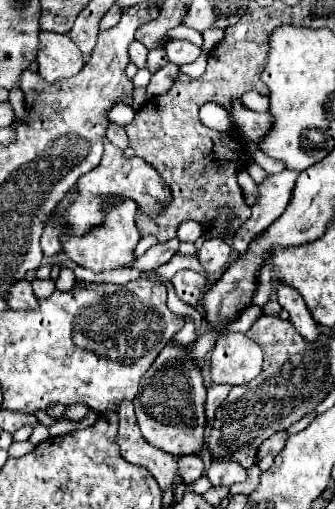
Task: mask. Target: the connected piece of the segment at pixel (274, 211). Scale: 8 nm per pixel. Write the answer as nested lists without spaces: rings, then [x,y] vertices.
[[[282,170],[280,174],[268,176],[264,178],[264,182],[258,184],[258,196],[256,204],[252,206],[252,216],[236,230],[232,238],[232,248],[236,248],[242,254],[248,248],[248,244],[286,210],[296,178],[296,172]]]

